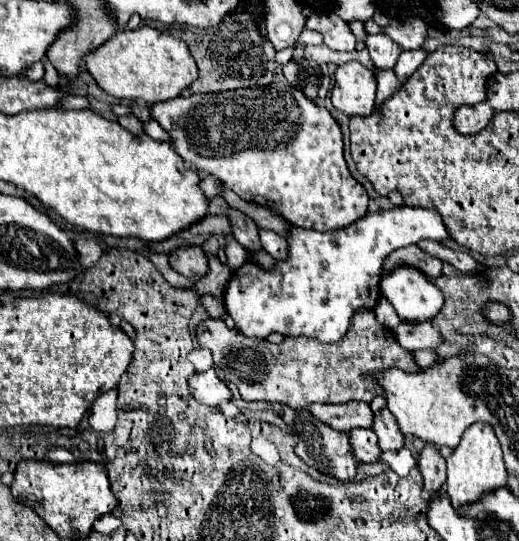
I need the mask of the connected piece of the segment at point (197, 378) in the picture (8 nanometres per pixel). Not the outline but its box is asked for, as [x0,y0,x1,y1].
[189,369,231,407]

